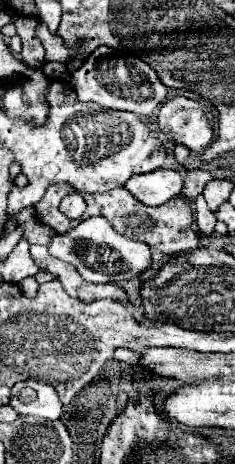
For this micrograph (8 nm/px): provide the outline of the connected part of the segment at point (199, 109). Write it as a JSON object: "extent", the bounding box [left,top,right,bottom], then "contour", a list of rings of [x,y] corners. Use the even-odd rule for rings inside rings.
{"extent":[156,95,214,153],"contour":[[[184,95],[166,99],[160,105],[156,123],[168,139],[188,147],[192,153],[204,153],[214,137],[214,125],[204,105]]]}

